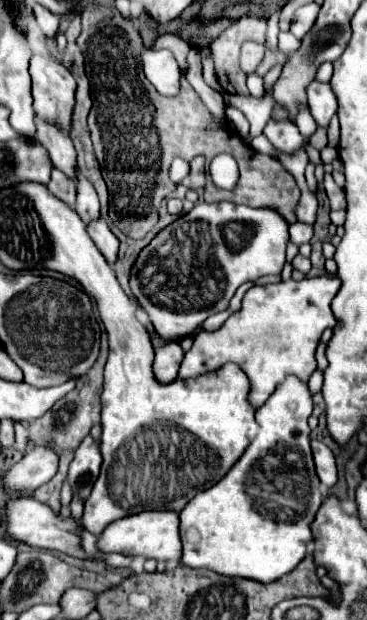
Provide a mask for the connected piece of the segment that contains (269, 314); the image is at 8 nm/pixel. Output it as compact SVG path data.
M321 275L305 277L303 281L281 281L273 285L253 287L243 299L243 309L231 315L217 331L197 331L193 347L185 353L179 369L181 379L199 377L209 371L217 371L225 363L237 363L251 379L251 403L263 405L267 397L287 375L297 375L301 381L309 381L317 369L315 349L325 327L335 327L337 319L331 311L331 301L341 287L339 277Z

